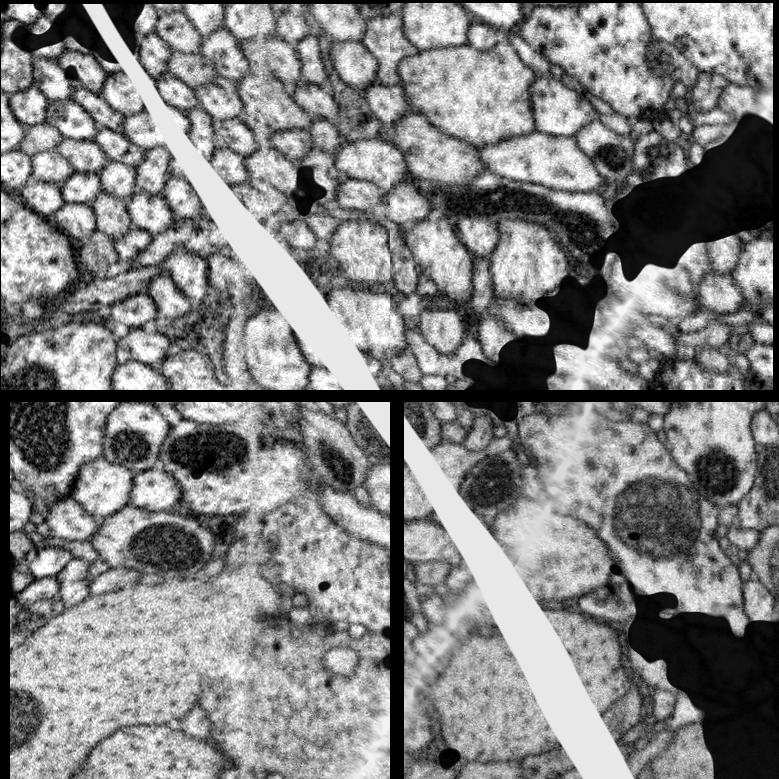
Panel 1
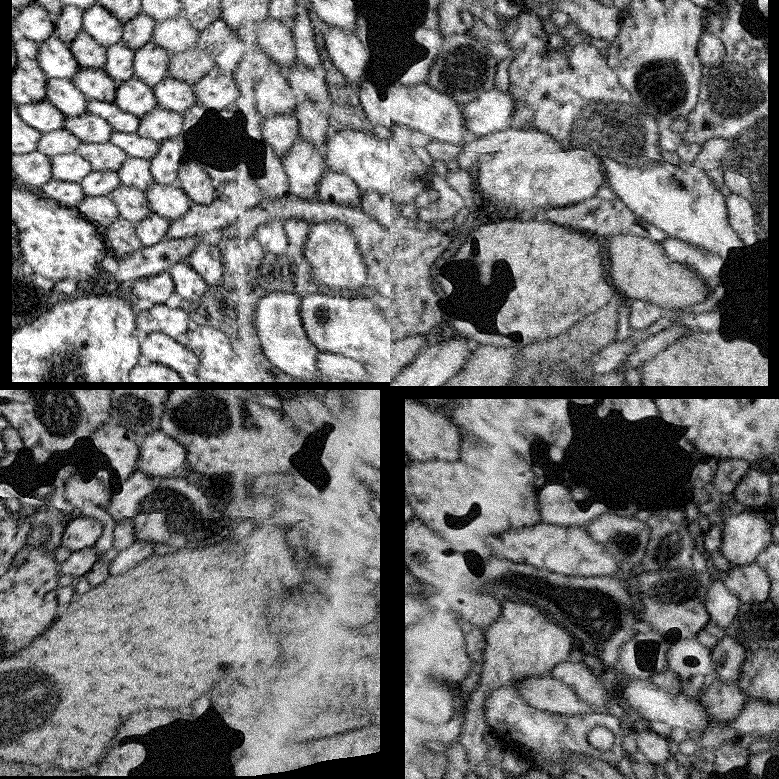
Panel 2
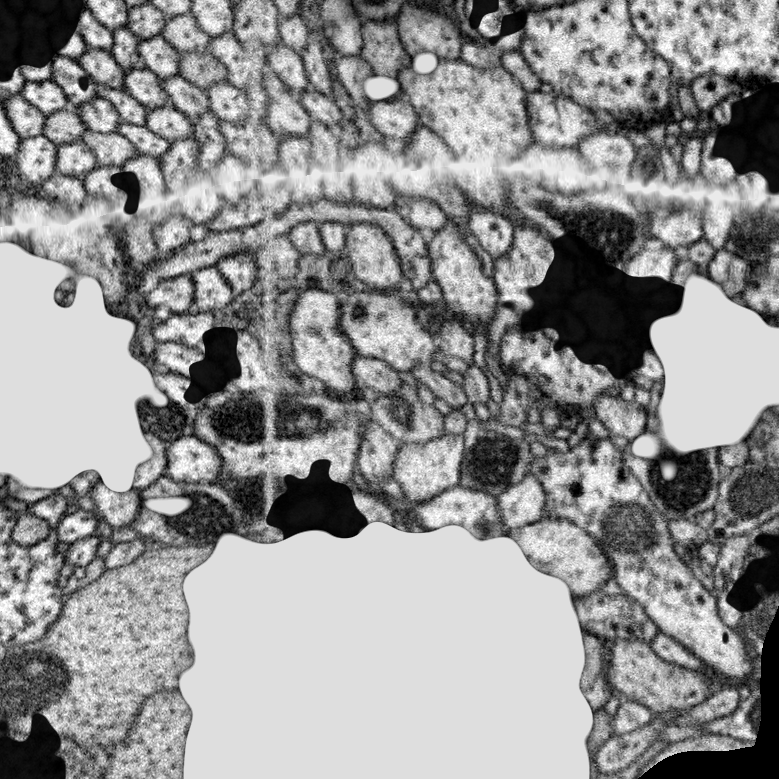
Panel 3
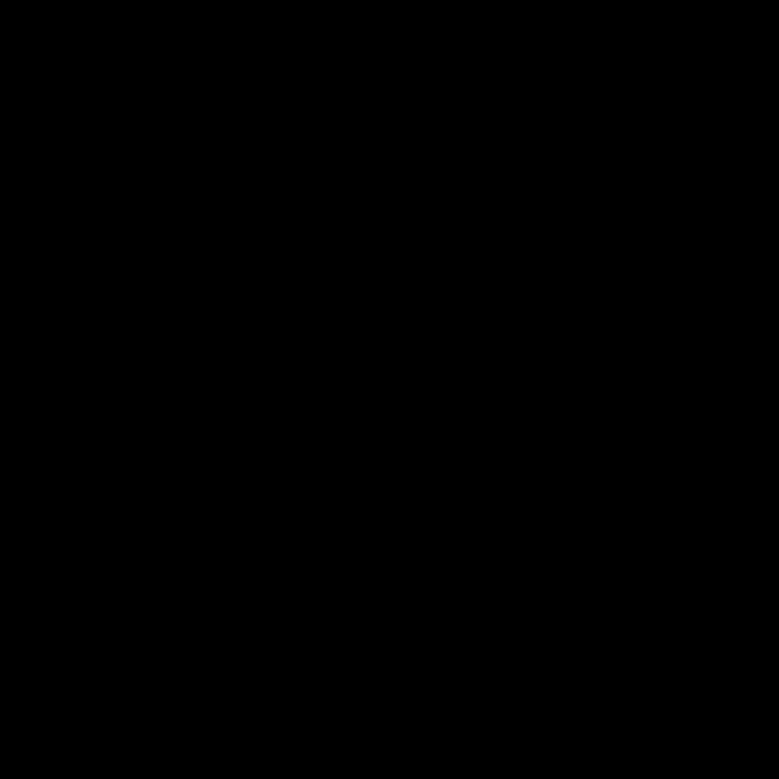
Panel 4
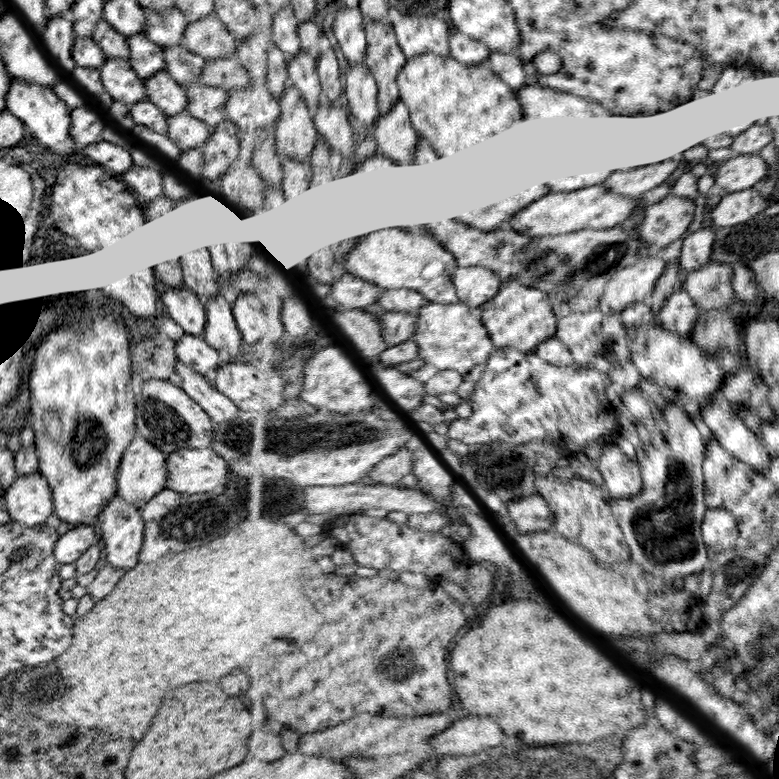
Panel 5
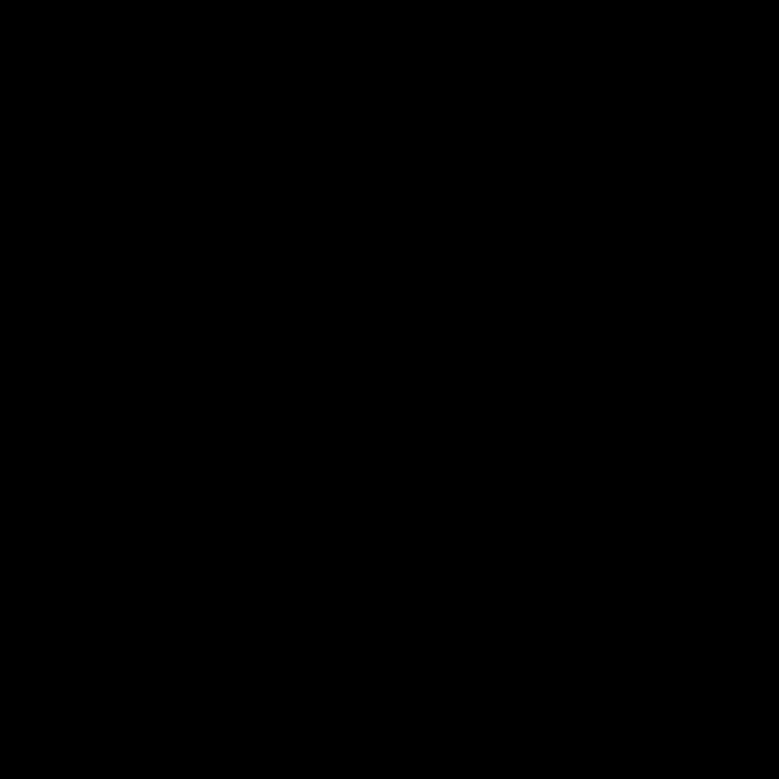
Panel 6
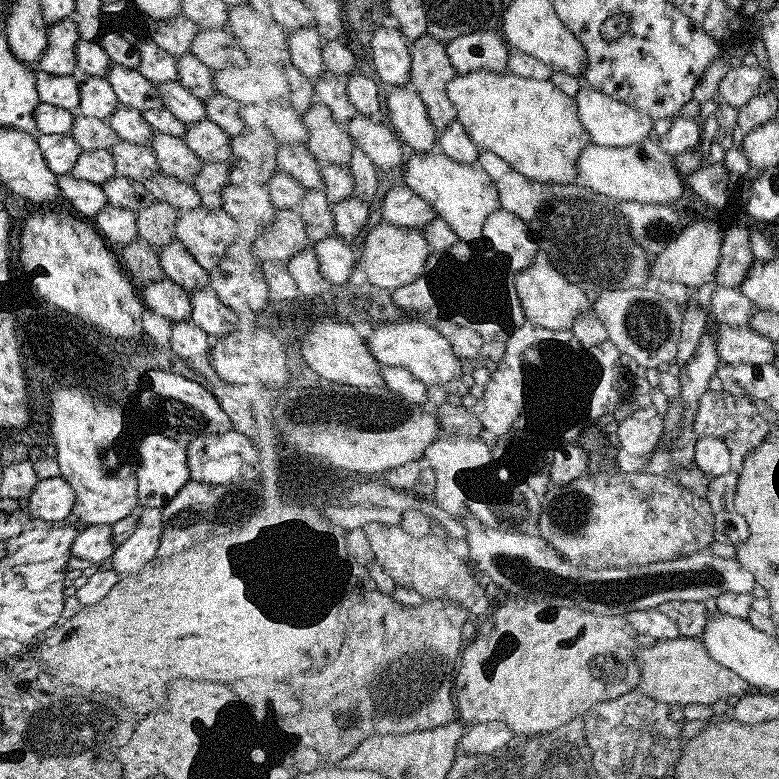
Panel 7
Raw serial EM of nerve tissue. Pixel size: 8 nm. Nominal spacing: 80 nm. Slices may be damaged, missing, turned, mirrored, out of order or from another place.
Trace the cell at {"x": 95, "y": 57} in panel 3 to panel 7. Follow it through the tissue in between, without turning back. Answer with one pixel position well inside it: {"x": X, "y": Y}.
{"x": 132, "y": 91}

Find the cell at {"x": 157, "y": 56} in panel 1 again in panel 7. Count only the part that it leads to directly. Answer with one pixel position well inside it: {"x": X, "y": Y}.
{"x": 194, "y": 77}

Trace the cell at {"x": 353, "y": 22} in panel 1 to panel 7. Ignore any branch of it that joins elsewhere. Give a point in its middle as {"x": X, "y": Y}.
{"x": 394, "y": 63}

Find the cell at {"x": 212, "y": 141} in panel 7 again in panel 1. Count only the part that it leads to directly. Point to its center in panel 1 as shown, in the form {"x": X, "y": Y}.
{"x": 147, "y": 130}

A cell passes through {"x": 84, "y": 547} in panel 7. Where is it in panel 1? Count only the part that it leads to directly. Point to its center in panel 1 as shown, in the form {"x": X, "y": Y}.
{"x": 42, "y": 563}

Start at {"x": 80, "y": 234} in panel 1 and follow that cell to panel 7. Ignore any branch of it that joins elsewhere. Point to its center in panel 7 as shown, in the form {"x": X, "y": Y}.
{"x": 118, "y": 224}

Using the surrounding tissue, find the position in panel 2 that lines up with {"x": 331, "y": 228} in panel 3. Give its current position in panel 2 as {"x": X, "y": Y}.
{"x": 300, "y": 230}

